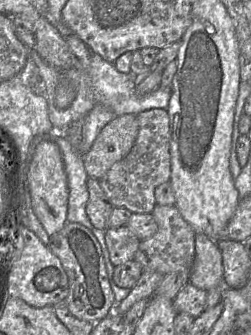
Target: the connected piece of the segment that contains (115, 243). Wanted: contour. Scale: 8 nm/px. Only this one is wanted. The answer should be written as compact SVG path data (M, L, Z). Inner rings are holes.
M127 225L108 228L104 235L109 257L114 266L134 259L141 241Z

